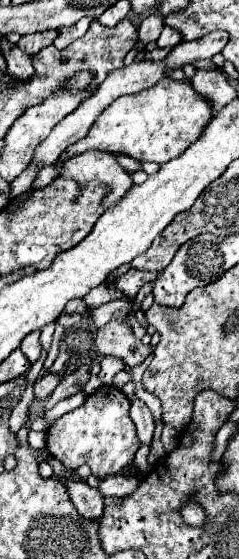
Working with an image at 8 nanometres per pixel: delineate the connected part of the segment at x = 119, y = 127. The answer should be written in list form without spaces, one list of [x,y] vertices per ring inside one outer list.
[[[159,80],[153,88],[143,90],[141,94],[121,96],[113,100],[113,104],[97,118],[91,132],[85,140],[69,146],[65,150],[65,160],[77,156],[85,150],[105,150],[105,152],[121,152],[135,160],[165,164],[173,160],[179,152],[185,152],[197,136],[205,130],[205,124],[213,118],[211,104],[193,90],[189,80]]]

